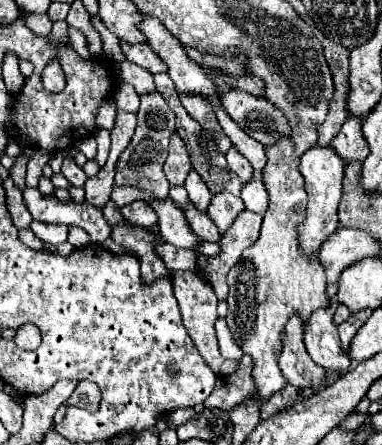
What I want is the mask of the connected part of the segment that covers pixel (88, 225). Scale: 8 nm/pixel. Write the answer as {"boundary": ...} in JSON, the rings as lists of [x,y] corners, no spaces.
{"boundary":[[[24,188],[24,202],[30,210],[32,218],[48,224],[64,224],[64,226],[80,226],[88,232],[94,244],[102,244],[112,228],[102,216],[102,210],[96,210],[88,202],[60,202],[56,196],[44,196],[36,188]]]}

